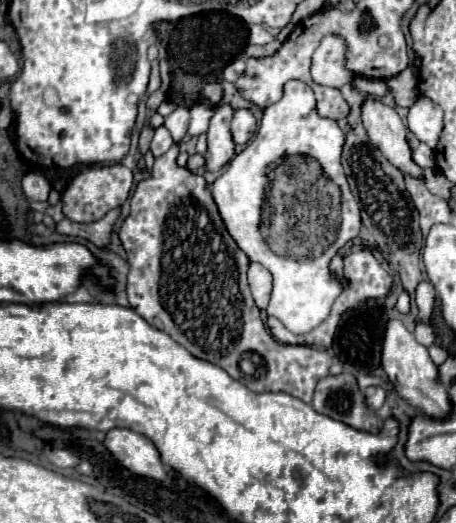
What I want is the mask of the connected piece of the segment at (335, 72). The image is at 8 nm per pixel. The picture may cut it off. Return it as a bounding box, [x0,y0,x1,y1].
[312,34,354,88]

